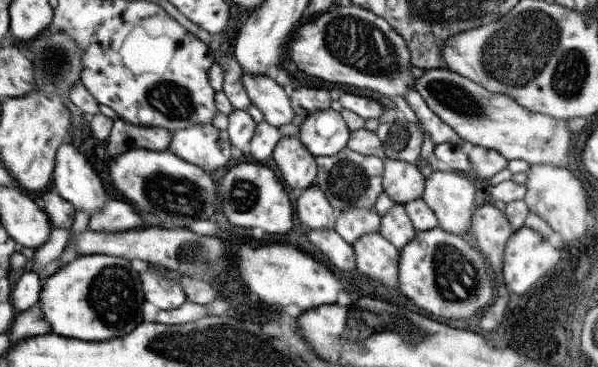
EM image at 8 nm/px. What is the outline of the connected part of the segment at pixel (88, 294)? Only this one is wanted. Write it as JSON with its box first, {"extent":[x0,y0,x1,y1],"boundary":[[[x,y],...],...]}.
{"extent":[39,254,145,342],"boundary":[[[89,254],[80,255],[71,262],[62,265],[56,272],[53,272],[50,276],[45,278],[45,283],[41,286],[39,292],[40,308],[44,315],[44,320],[50,325],[52,333],[58,334],[58,336],[68,336],[68,338],[78,338],[78,340],[86,340],[86,342],[100,342],[100,340],[108,340],[108,338],[116,338],[116,336],[124,336],[128,334],[138,322],[143,322],[140,306],[145,301],[143,298],[143,292],[141,289],[141,282],[139,279],[139,273],[132,268],[130,260],[124,257],[117,257],[105,254]]]}

